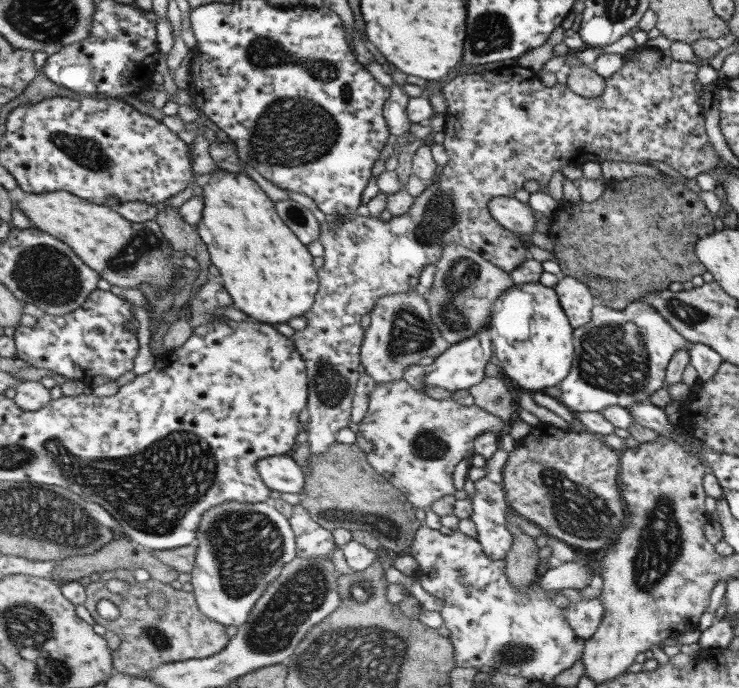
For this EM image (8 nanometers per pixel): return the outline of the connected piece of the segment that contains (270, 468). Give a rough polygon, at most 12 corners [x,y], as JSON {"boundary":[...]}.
{"boundary":[[290,454],[260,459],[273,491],[303,492],[305,474]]}

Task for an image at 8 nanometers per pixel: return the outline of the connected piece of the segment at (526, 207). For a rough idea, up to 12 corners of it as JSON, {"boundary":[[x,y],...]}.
{"boundary":[[497,196],[489,209],[499,224],[524,239],[537,232],[534,208]]}

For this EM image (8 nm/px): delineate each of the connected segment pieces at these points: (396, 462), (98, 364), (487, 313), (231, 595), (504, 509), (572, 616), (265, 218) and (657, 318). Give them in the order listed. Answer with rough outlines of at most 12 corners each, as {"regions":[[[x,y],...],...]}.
{"regions":[[[376,384],[367,460],[415,508],[455,494],[473,438],[505,421]],[[97,289],[14,331],[18,357],[69,380],[133,370],[133,306]],[[461,244],[445,247],[432,319],[453,345],[490,326],[515,286],[499,265]],[[271,502],[211,508],[195,541],[198,608],[243,627],[298,556]],[[502,447],[486,460],[471,499],[478,540],[491,560],[506,560],[514,535]],[[598,597],[569,602],[566,622],[587,641],[603,620]],[[245,172],[200,190],[198,231],[239,310],[310,312],[308,245]],[[594,304],[559,400],[629,408],[688,350],[659,312]]]}

